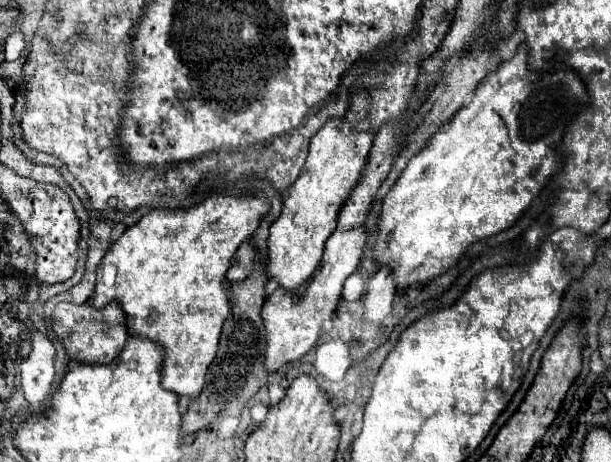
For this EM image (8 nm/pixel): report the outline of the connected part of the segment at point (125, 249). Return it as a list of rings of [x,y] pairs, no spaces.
[[[211,194],[189,210],[151,210],[133,228],[111,244],[103,264],[97,268],[93,306],[97,310],[117,302],[127,316],[127,334],[145,336],[163,348],[163,388],[177,396],[197,398],[205,384],[205,374],[215,358],[221,326],[231,312],[231,284],[225,278],[237,248],[253,236],[261,218],[269,210],[269,200],[257,194]]]

